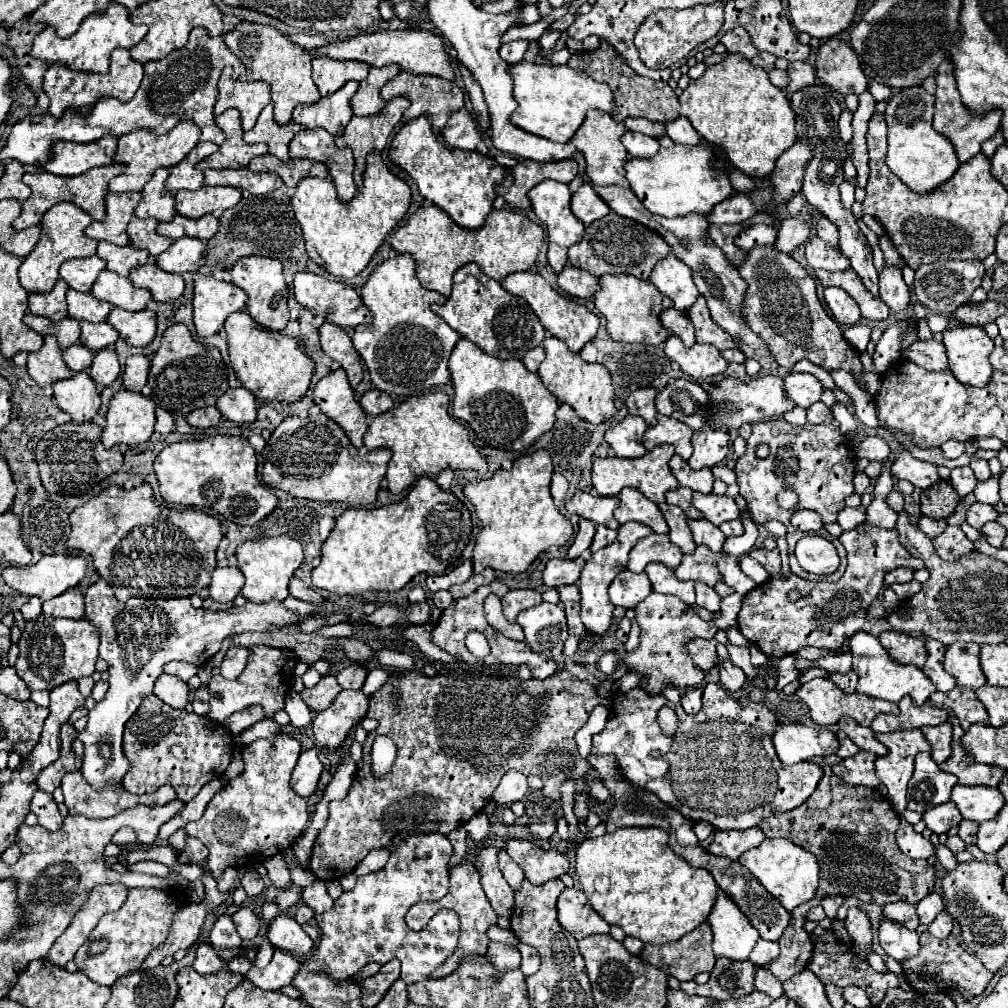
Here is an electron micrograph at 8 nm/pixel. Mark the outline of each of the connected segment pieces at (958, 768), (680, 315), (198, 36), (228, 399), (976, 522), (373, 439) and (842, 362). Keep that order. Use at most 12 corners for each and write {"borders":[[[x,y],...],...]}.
{"borders":[[[954,741],[954,755],[940,765],[960,785],[998,787],[1004,769],[976,763]],[[664,309],[660,323],[686,347],[696,343],[686,311]],[[192,29],[182,49],[144,63],[148,97],[164,117],[194,121],[220,145],[220,71],[244,64],[222,35]],[[228,389],[216,403],[234,423],[256,419],[256,399],[244,389]],[[974,503],[968,509],[968,525],[980,529],[998,513],[992,505]],[[442,391],[378,415],[390,493],[442,469],[488,471]],[[774,245],[742,263],[746,321],[780,367],[858,379],[858,349],[814,277]]]}

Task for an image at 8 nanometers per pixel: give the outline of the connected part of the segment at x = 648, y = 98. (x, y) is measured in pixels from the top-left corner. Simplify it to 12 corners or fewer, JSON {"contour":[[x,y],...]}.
{"contour":[[610,43],[568,59],[612,89],[616,121],[668,123],[680,103],[672,87],[636,75]]}

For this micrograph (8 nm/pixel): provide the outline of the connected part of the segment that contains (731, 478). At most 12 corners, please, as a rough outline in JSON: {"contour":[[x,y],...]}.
{"contour":[[726,465],[712,467],[712,475],[726,485],[736,483],[736,473]]}

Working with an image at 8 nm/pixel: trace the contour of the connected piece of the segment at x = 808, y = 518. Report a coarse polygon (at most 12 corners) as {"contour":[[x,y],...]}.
{"contour":[[798,509],[792,525],[800,531],[814,533],[822,529],[822,519],[816,511]]}

